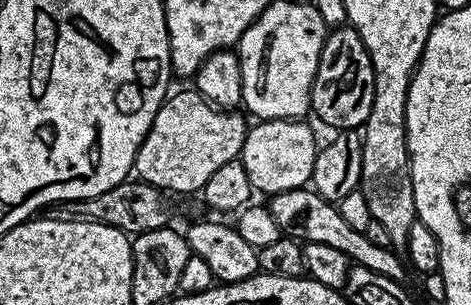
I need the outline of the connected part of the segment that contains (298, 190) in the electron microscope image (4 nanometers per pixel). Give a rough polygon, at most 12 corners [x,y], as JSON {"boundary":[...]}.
{"boundary":[[308,186],[267,206],[286,236],[331,245],[356,266],[399,284],[406,260],[343,221]]}

